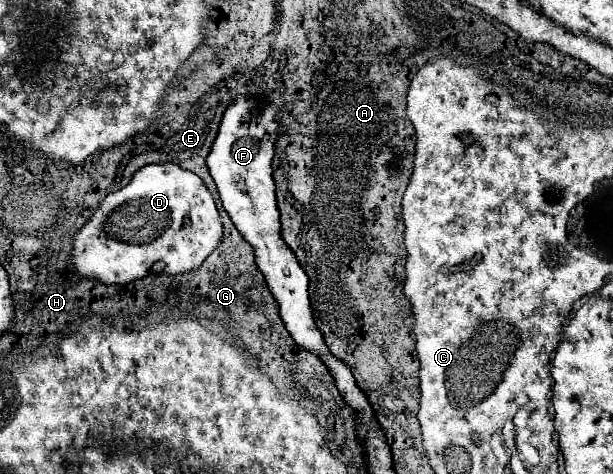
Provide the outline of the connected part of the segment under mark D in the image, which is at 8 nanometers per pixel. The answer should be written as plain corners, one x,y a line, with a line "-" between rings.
169,162
147,164
135,172
133,180
125,188
109,194
101,202
93,218
75,236
71,260
81,276
97,278
105,284
129,284
133,280
143,278
155,262
165,264
165,274
183,274
197,270
203,260
219,246
221,236
223,224
219,220
215,200
197,174

